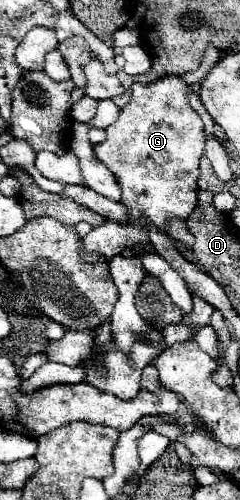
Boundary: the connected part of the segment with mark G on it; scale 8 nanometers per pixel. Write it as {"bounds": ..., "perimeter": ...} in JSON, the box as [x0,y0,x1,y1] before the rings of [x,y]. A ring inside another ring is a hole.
{"bounds":[80,75,206,263],"perimeter":[[[166,75],[154,83],[148,83],[148,85],[142,85],[142,83],[132,85],[130,103],[120,111],[118,121],[106,129],[106,141],[102,141],[94,147],[96,159],[102,161],[112,171],[118,185],[122,187],[122,205],[128,209],[128,221],[118,223],[118,221],[108,219],[100,227],[94,227],[82,239],[80,257],[84,263],[86,261],[96,263],[100,259],[110,263],[124,249],[150,243],[150,237],[148,237],[150,231],[148,231],[146,221],[152,221],[152,225],[164,233],[170,219],[182,219],[184,221],[194,211],[196,193],[198,193],[198,185],[196,185],[198,161],[204,155],[206,135],[204,135],[204,123],[202,123],[200,115],[190,107],[190,101],[188,101],[188,95],[192,91],[196,91],[196,85],[190,85],[176,75]]]}

